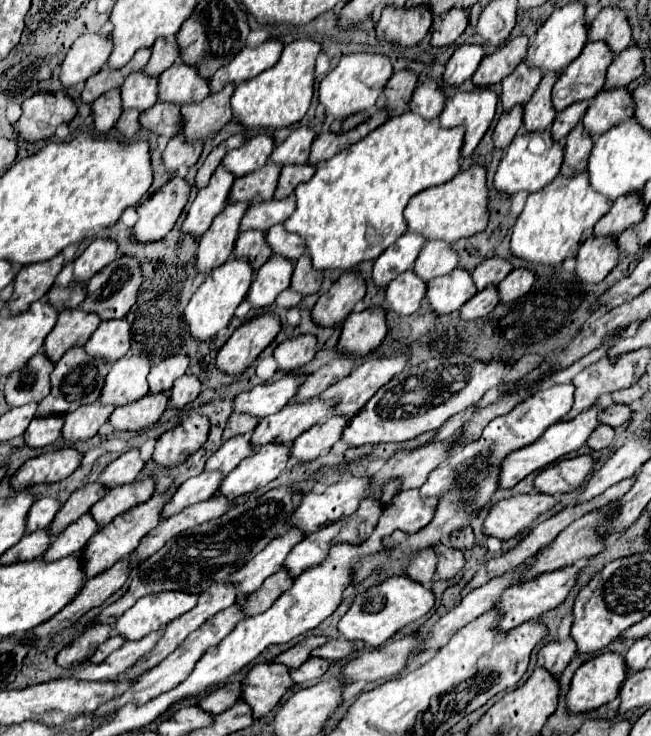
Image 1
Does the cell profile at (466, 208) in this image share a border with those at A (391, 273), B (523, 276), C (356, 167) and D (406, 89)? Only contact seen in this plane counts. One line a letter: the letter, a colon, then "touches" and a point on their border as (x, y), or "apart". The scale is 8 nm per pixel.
A: touches (418, 233)
B: apart
C: touches (419, 192)
D: apart

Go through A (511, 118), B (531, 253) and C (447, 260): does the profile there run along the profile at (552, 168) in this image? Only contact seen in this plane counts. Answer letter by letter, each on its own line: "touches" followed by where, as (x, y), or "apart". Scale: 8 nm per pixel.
A: touches (512, 138)
B: touches (545, 185)
C: apart

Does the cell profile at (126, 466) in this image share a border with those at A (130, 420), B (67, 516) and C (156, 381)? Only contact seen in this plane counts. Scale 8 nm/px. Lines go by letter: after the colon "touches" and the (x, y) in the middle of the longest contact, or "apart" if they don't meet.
A: apart
B: touches (103, 484)
C: apart

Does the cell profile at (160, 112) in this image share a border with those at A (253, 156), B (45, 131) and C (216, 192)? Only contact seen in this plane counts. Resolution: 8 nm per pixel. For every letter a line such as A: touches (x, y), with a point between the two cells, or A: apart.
A: apart
B: apart
C: apart

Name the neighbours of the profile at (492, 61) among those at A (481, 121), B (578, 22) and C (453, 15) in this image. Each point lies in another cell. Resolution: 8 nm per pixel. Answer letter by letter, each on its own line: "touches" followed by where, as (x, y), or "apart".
A: touches (483, 86)
B: touches (526, 51)
C: apart

